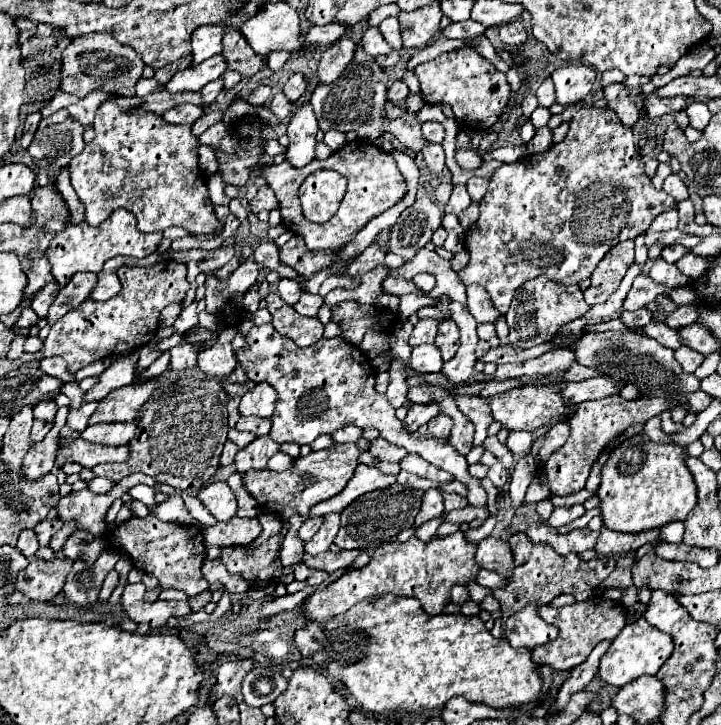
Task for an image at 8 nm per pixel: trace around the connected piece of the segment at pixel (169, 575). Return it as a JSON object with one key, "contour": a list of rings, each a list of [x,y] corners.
{"contour":[[[133,515],[131,519],[127,519],[115,529],[113,537],[107,537],[107,545],[111,549],[119,547],[127,551],[133,565],[145,573],[155,575],[163,589],[179,589],[187,595],[197,595],[209,589],[209,583],[201,575],[205,545],[203,545],[203,533],[197,527],[165,523],[155,519],[153,515],[147,515],[147,517]]]}

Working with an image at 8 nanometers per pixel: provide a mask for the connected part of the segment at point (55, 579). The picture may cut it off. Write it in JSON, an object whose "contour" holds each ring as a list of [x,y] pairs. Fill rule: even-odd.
{"contour":[[[31,559],[27,569],[19,573],[15,587],[33,601],[49,601],[61,591],[65,577],[71,571],[71,565],[73,565],[71,559],[55,561]]]}

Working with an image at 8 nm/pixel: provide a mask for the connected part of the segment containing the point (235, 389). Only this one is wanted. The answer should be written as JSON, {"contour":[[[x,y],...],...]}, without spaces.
{"contour":[[[222,380],[221,385],[223,389],[229,393],[229,397],[241,397],[241,395],[245,395],[249,389],[255,387],[253,381],[247,381],[247,383],[243,383],[243,385],[233,385],[233,383],[229,383],[227,380]]]}

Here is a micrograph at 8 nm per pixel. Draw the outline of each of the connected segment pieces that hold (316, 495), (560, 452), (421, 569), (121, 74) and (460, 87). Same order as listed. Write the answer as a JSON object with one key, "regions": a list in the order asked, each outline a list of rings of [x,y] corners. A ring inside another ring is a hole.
{"regions":[[[[337,443],[333,449],[323,449],[323,451],[313,451],[307,457],[299,457],[293,465],[293,469],[277,473],[277,471],[247,471],[243,475],[243,487],[245,491],[257,501],[257,505],[261,509],[267,509],[271,513],[275,513],[281,521],[281,525],[287,523],[287,519],[293,513],[299,513],[301,517],[307,517],[311,507],[333,497],[335,493],[339,493],[347,481],[351,479],[355,467],[357,467],[357,459],[359,459],[359,449],[355,447],[355,443],[351,445],[341,445]],[[301,473],[309,473],[311,475],[311,483],[303,485],[301,483]]],[[[611,395],[599,401],[583,401],[577,405],[573,415],[569,417],[571,435],[563,447],[559,447],[543,465],[543,475],[547,477],[549,489],[553,495],[569,495],[581,491],[589,477],[589,469],[599,453],[615,441],[621,433],[625,433],[635,423],[645,423],[649,417],[659,415],[661,411],[669,409],[669,401],[665,399],[649,399],[649,401],[627,401],[621,395]]],[[[461,531],[443,539],[433,537],[429,543],[423,543],[417,537],[411,537],[407,543],[391,541],[375,549],[367,567],[351,569],[343,573],[337,581],[329,583],[325,589],[319,589],[313,595],[309,595],[301,603],[301,611],[305,619],[329,621],[365,599],[393,593],[401,597],[415,597],[421,601],[425,613],[437,615],[451,601],[451,587],[455,583],[465,585],[467,581],[475,579],[479,569],[481,567],[475,563],[475,545],[469,543]]],[[[87,33],[75,37],[61,55],[61,91],[85,97],[91,91],[107,91],[113,95],[133,95],[135,83],[143,75],[145,63],[139,53],[117,43],[111,33]]],[[[469,47],[441,53],[439,57],[415,67],[415,75],[421,85],[423,99],[427,103],[449,103],[455,121],[463,131],[487,131],[503,115],[511,97],[511,87],[503,71],[497,71],[493,63],[483,59]]]]}

